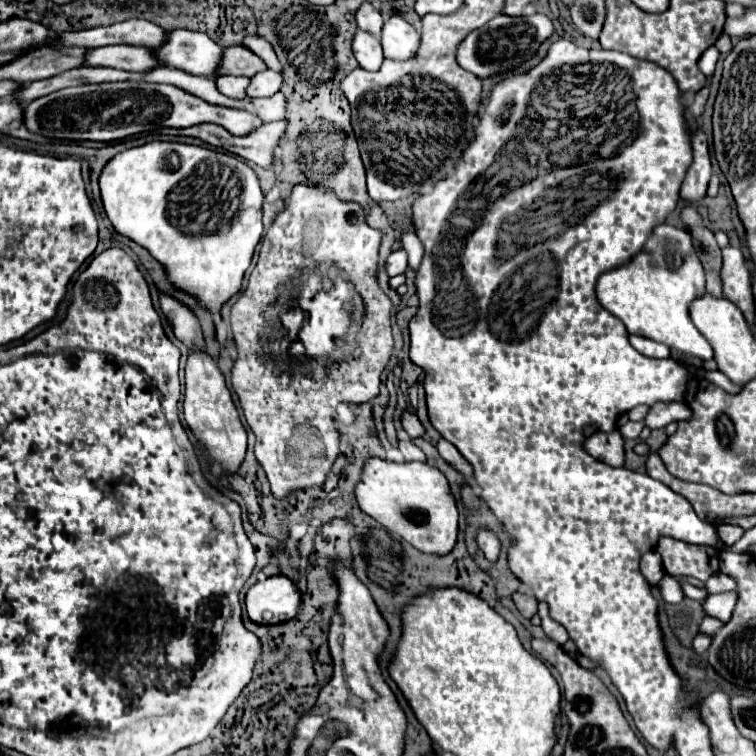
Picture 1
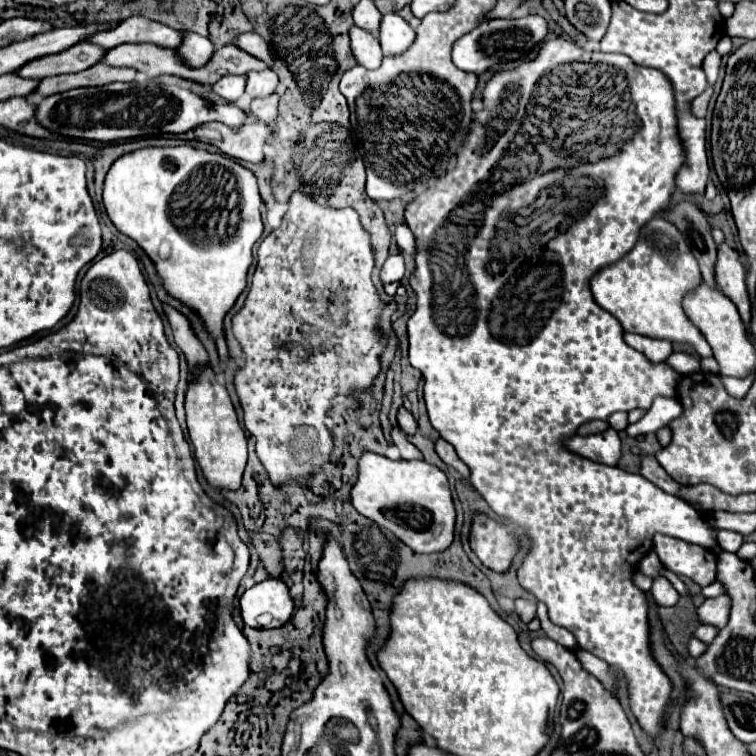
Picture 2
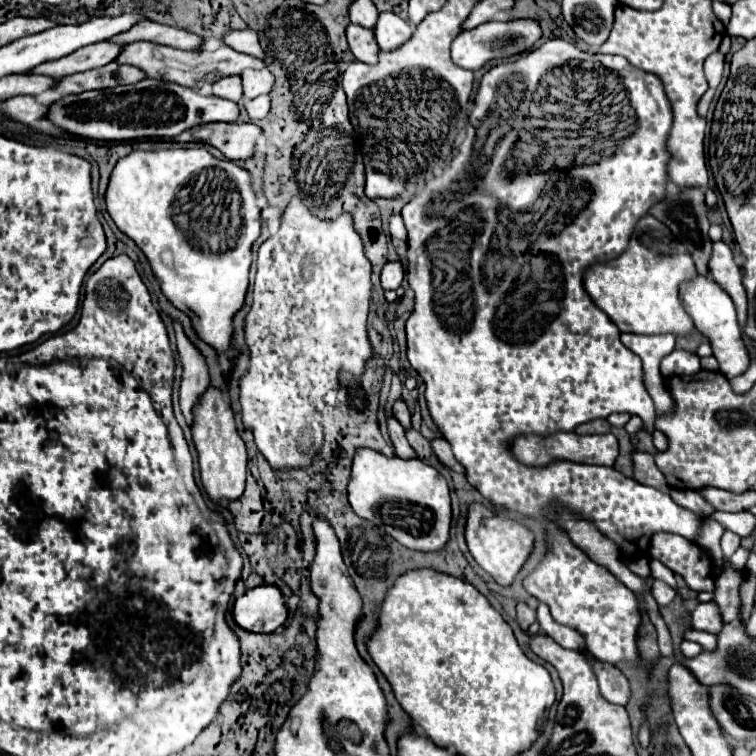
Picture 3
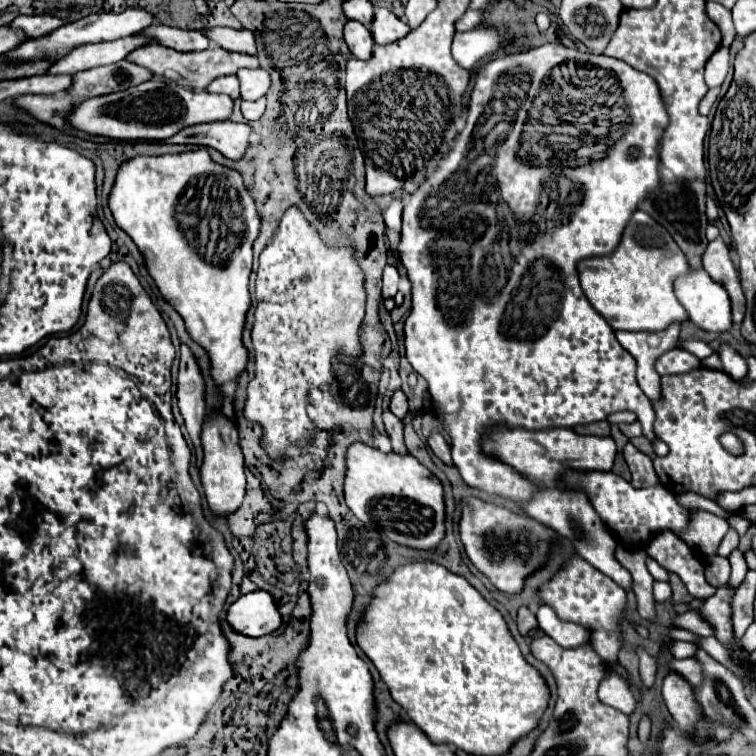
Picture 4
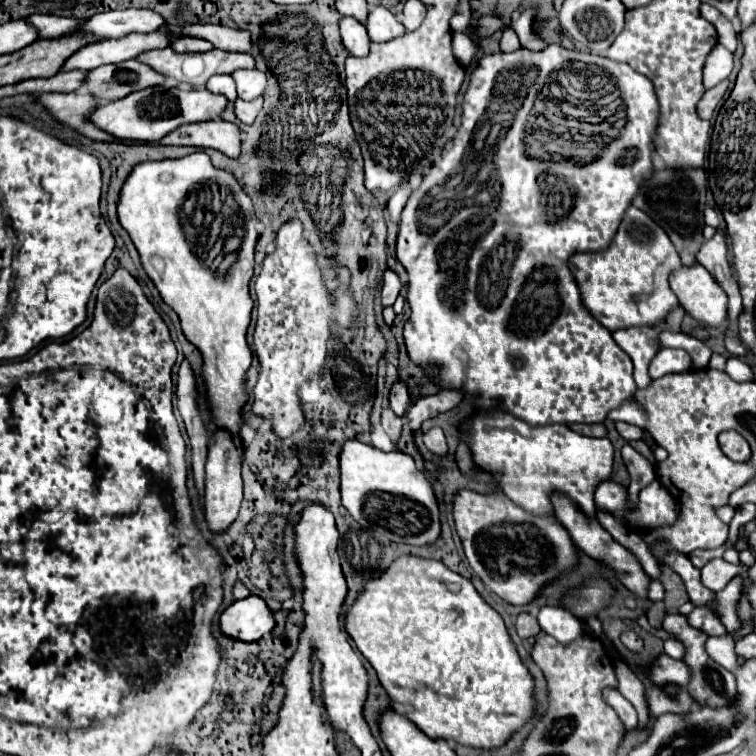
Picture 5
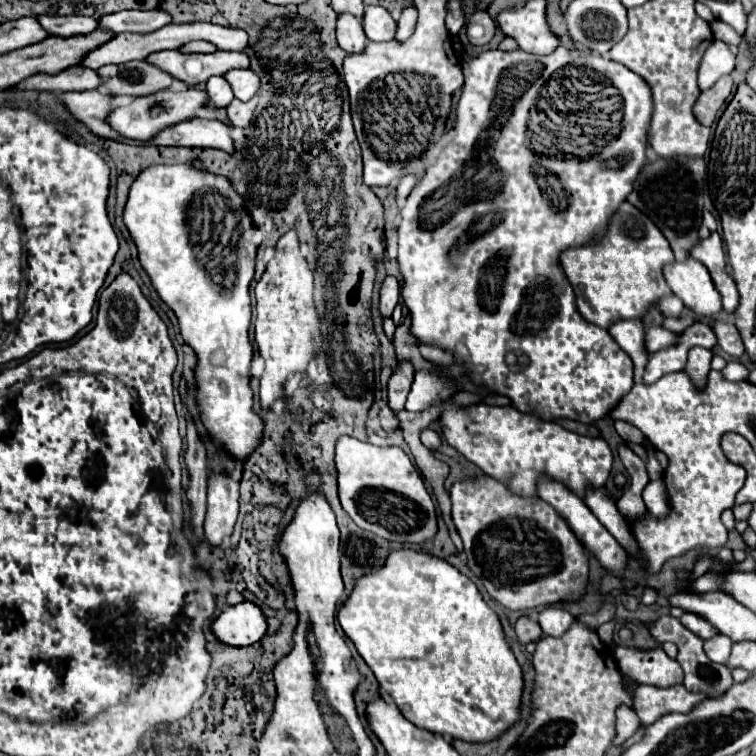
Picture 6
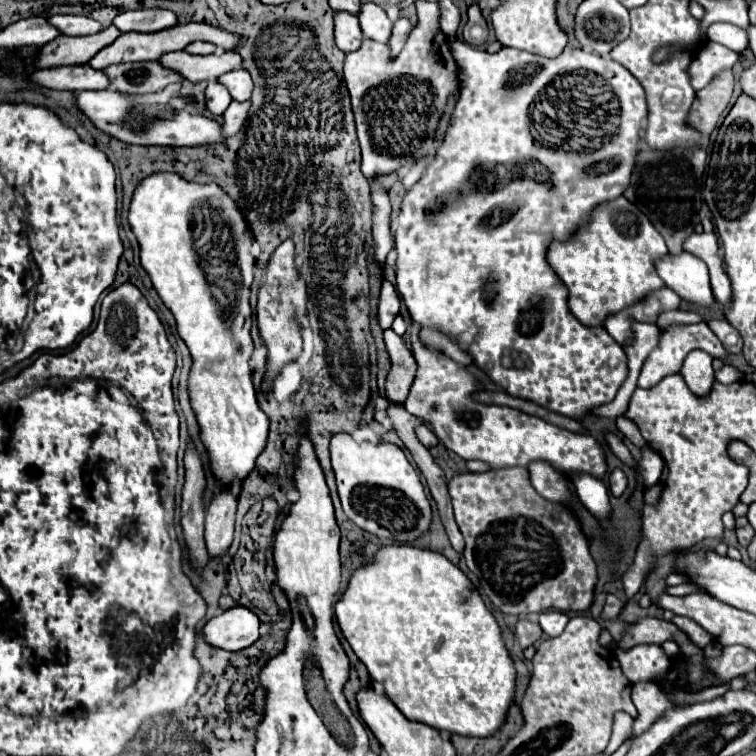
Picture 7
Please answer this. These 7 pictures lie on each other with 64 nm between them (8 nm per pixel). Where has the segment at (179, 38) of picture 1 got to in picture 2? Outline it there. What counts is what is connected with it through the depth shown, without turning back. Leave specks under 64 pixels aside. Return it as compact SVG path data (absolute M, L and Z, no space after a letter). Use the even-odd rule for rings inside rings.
M182 32L182 36L184 44L176 48L176 56L182 64L188 64L190 68L202 68L208 64L208 60L212 60L216 48L206 36L200 36L196 32Z

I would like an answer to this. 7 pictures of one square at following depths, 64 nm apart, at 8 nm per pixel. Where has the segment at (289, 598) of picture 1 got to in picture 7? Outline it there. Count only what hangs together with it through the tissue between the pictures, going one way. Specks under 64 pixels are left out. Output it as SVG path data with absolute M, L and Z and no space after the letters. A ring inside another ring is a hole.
M234 606L204 626L206 640L222 650L244 650L260 638L260 618L246 606Z

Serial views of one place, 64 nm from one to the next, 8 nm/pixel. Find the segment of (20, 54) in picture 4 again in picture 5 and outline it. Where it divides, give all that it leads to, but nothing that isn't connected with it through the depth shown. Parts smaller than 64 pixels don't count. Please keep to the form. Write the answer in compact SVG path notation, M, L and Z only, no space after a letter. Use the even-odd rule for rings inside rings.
M120 10L120 12L102 12L90 16L80 24L80 34L94 34L98 38L118 38L134 32L156 32L164 24L164 18L152 10Z

